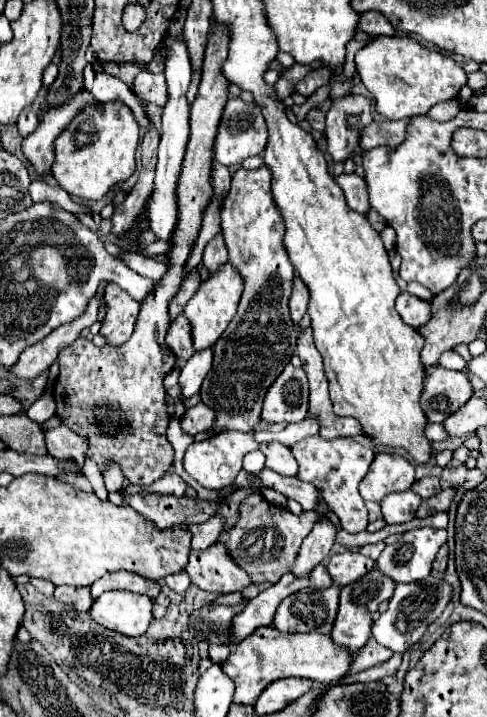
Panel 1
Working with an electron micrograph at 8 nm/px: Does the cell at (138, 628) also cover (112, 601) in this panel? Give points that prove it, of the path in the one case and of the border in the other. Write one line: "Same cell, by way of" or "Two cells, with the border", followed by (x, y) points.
Same cell, by way of (136, 630)

